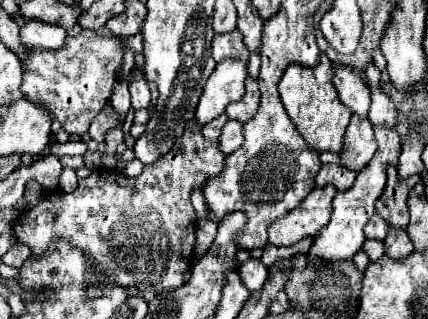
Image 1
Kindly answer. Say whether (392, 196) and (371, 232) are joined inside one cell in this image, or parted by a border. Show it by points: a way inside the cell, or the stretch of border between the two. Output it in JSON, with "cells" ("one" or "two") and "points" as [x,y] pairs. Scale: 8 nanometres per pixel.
{"cells":"two","points":[[375,213],[378,213],[385,221],[388,221],[389,225]]}

